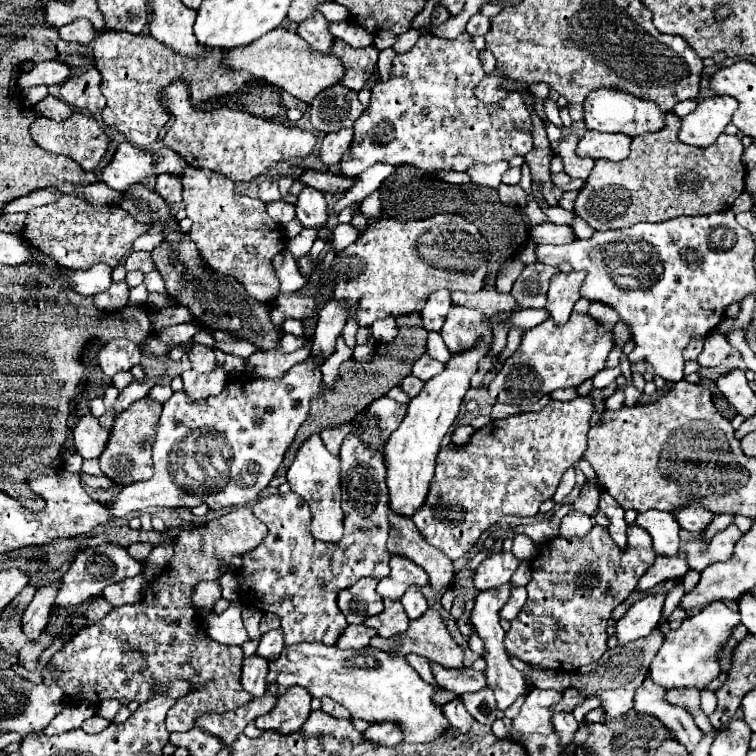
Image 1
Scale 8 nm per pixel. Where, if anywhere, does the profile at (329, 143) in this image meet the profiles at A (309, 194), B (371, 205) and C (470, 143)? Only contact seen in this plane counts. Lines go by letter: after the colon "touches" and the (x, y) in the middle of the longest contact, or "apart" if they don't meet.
A: apart
B: apart
C: touches (348, 146)

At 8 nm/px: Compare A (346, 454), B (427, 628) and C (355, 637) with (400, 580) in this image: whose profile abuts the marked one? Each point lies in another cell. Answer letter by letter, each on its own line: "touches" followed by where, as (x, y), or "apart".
A: touches (389, 569)
B: apart
C: apart

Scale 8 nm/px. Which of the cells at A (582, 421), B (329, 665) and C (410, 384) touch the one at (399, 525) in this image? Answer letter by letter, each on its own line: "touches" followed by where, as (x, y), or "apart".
A: touches (430, 541)
B: apart
C: apart

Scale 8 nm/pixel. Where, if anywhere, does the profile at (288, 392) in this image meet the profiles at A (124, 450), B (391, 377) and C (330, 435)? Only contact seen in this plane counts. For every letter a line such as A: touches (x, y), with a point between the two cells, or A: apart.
A: touches (152, 452)
B: touches (297, 431)
C: apart

